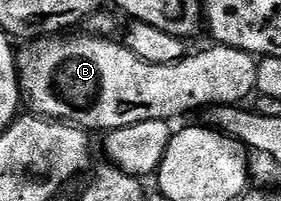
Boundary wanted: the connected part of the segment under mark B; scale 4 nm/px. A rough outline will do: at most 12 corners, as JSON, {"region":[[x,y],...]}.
{"region":[[95,34],[19,49],[22,100],[85,130],[243,105],[258,60],[158,66]]}

